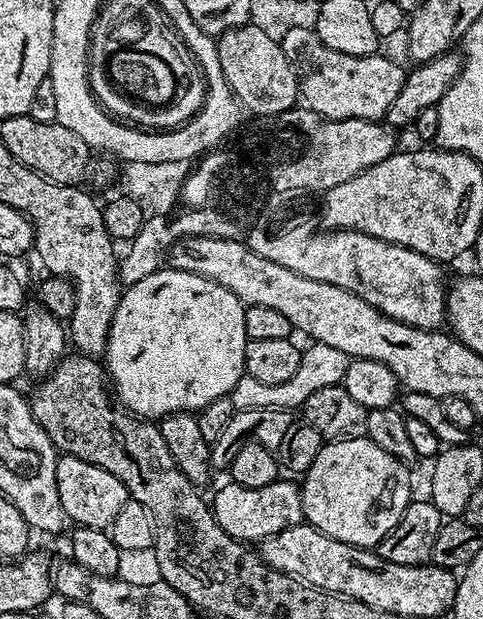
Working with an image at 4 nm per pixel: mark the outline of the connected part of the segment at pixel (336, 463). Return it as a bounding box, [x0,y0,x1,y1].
[300,437,414,549]

